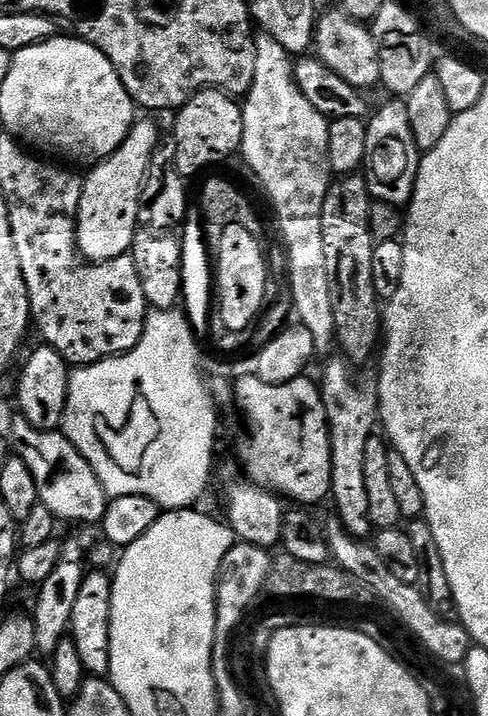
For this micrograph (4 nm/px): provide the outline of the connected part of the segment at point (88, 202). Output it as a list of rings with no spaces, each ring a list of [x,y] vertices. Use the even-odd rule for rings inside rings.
[[[144,118],[137,119],[130,134],[104,160],[93,163],[83,177],[82,198],[76,211],[76,246],[85,261],[101,264],[132,251],[132,243],[140,224],[140,195],[152,161],[152,154],[162,143],[160,132]]]

